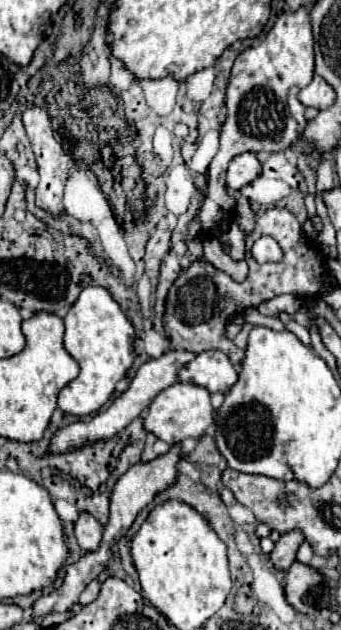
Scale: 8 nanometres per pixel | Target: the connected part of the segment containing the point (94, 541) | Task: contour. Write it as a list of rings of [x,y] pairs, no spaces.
[[[82,512],[80,518],[78,518],[78,522],[74,524],[76,540],[78,540],[78,544],[80,544],[80,548],[84,552],[96,552],[100,548],[102,530],[104,530],[102,524],[94,516],[90,516],[86,512]]]

